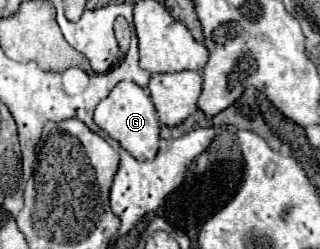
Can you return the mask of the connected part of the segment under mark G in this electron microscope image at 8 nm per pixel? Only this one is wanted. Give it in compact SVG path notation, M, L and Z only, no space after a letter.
M132 81L118 83L114 91L106 99L102 99L94 109L94 123L98 123L98 127L102 127L102 131L106 131L114 141L118 141L122 149L126 149L134 159L148 161L156 157L160 141L158 115L150 95L136 83Z

